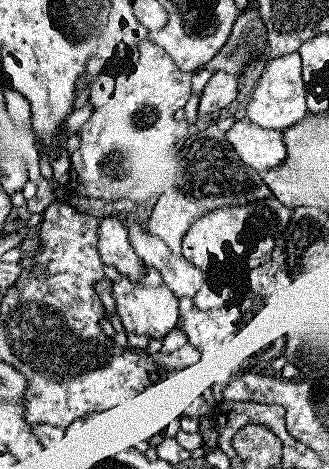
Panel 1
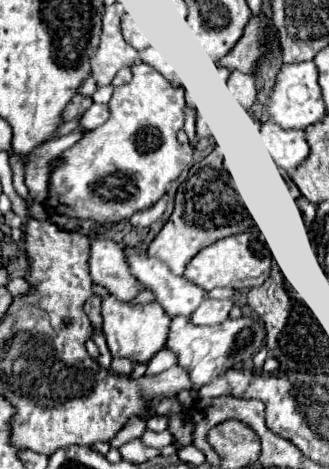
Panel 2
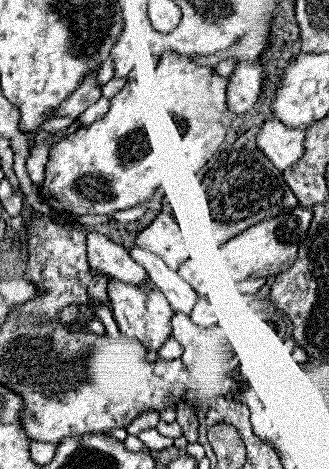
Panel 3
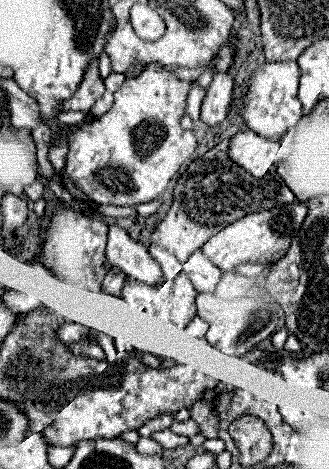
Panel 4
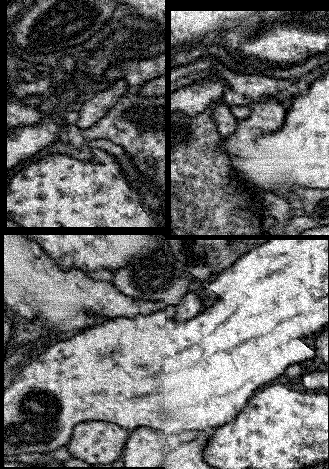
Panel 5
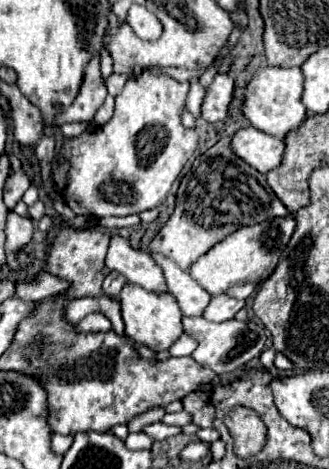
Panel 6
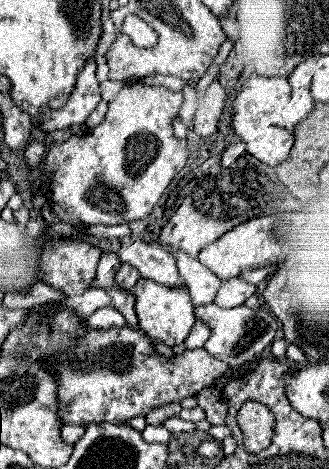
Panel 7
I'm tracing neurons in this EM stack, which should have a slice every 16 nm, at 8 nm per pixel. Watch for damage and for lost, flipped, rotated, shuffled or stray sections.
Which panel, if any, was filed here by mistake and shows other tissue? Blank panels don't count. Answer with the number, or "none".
5

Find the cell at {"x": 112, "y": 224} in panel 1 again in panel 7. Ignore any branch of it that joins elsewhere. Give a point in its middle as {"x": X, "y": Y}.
{"x": 150, "y": 259}

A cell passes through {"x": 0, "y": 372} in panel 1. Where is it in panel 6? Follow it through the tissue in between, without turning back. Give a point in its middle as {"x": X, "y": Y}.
{"x": 11, "y": 413}

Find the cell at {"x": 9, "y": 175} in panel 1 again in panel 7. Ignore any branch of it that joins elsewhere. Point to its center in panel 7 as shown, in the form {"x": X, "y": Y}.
{"x": 2, "y": 192}

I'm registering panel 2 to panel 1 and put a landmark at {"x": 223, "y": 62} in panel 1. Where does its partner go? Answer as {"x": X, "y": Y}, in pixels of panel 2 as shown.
{"x": 238, "y": 60}

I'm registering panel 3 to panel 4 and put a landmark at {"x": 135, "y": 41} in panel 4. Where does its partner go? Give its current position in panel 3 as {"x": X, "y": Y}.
{"x": 151, "y": 35}

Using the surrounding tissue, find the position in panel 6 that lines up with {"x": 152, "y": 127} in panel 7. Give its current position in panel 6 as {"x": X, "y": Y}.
{"x": 159, "y": 118}

